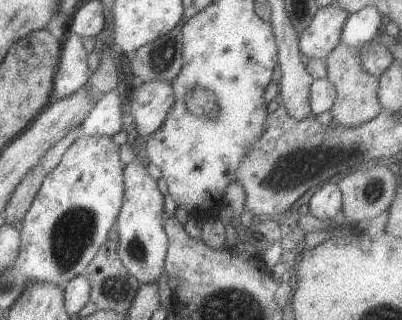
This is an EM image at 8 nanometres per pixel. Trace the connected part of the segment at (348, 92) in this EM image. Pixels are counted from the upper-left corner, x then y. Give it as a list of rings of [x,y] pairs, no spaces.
[[[340,42],[326,58],[327,78],[337,90],[337,99],[331,108],[332,123],[337,126],[346,128],[360,126],[376,118],[381,112],[380,96],[378,96],[379,79],[364,70],[360,52],[362,52],[360,47],[346,46]]]

